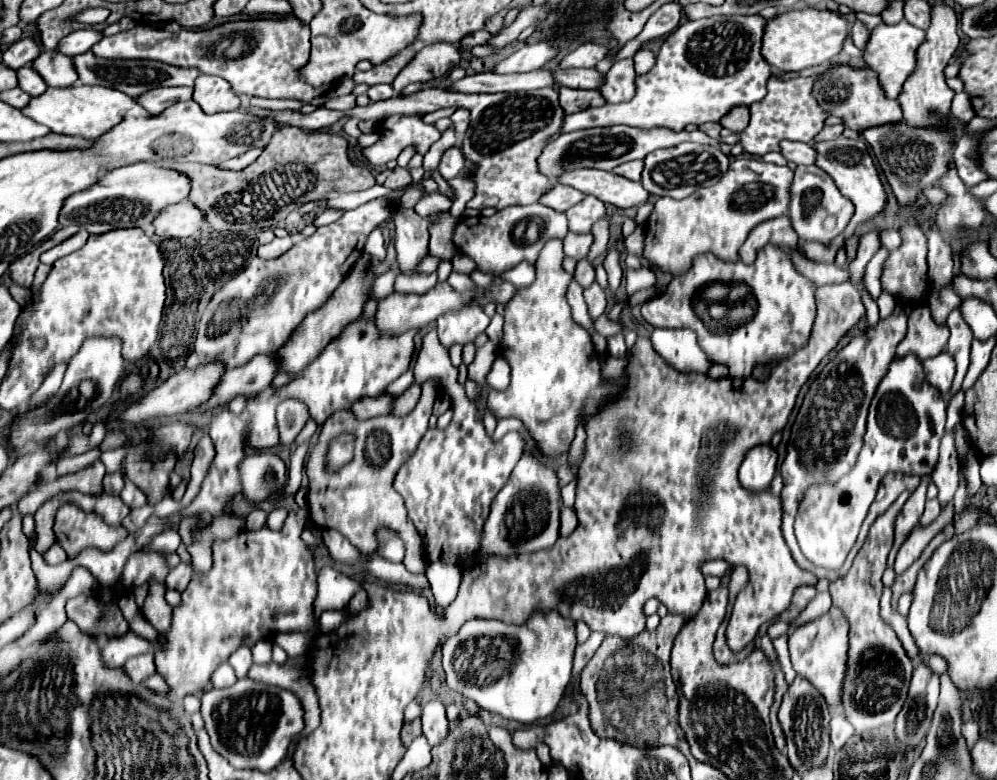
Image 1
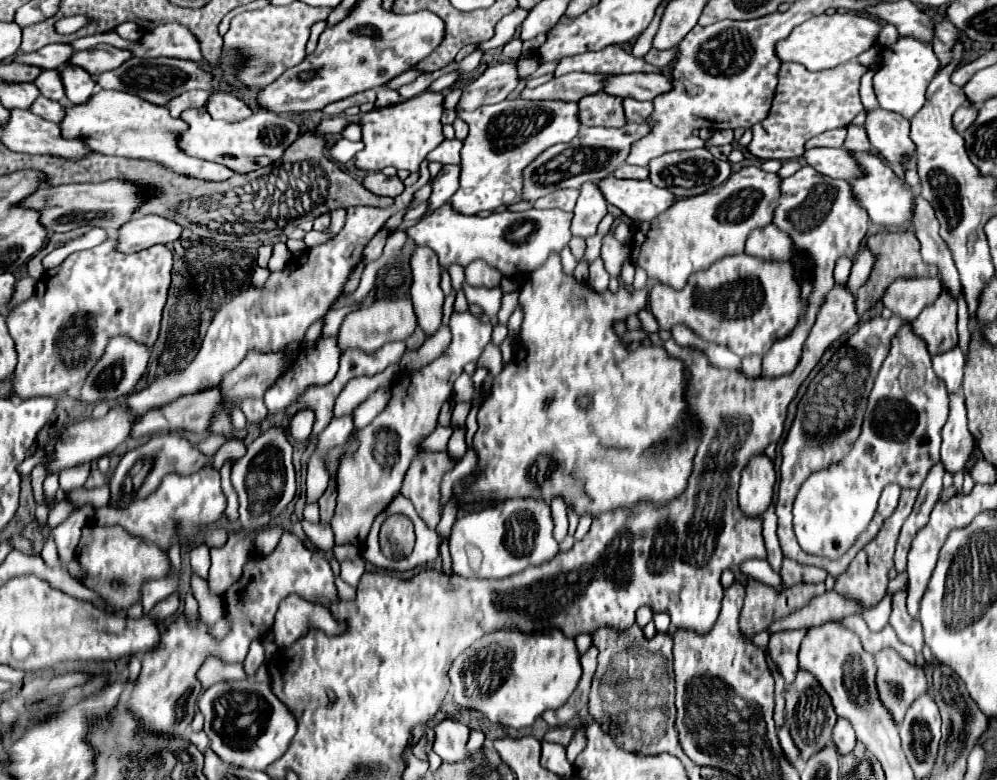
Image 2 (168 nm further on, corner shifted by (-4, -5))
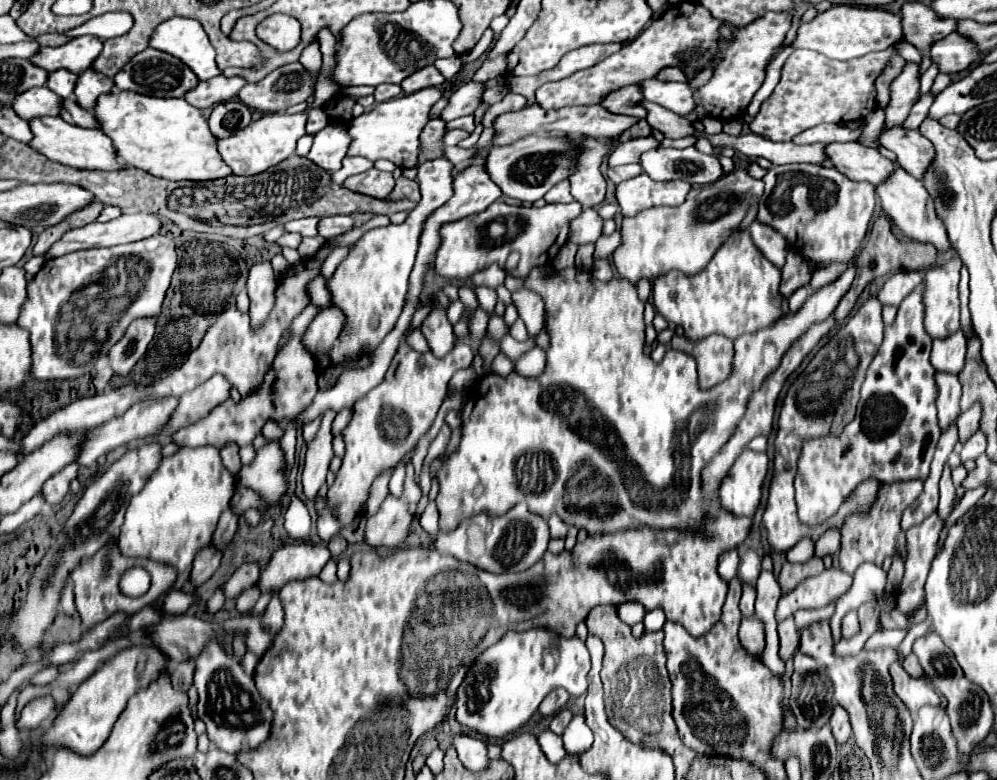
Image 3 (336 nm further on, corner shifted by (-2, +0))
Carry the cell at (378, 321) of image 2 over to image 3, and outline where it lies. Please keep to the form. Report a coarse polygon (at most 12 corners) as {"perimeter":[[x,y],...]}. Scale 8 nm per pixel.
{"perimeter":[[335,307],[319,309],[303,333],[315,359],[335,345],[345,317]]}

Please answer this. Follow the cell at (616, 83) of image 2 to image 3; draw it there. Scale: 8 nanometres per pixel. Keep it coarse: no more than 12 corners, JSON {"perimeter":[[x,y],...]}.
{"perimeter":[[641,83],[647,101],[677,115],[697,107],[687,83]]}

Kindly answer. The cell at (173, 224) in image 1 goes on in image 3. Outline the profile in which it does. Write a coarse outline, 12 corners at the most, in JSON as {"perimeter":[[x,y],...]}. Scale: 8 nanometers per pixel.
{"perimeter":[[151,213],[67,231],[43,257],[123,245],[159,233]]}

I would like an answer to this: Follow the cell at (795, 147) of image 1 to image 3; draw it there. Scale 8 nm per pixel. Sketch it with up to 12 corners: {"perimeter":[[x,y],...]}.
{"perimeter":[[831,143],[831,163],[853,181],[883,183],[897,163],[877,149]]}

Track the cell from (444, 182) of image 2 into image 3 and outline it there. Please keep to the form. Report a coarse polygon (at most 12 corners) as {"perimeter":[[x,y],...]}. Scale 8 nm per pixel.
{"perimeter":[[453,163],[419,165],[405,223],[363,233],[327,279],[333,365],[377,349],[407,299],[419,235]]}

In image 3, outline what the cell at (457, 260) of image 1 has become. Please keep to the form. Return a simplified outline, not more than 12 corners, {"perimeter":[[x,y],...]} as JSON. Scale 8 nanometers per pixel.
{"perimeter":[[491,265],[473,275],[479,287],[497,289],[505,281],[505,271]]}

